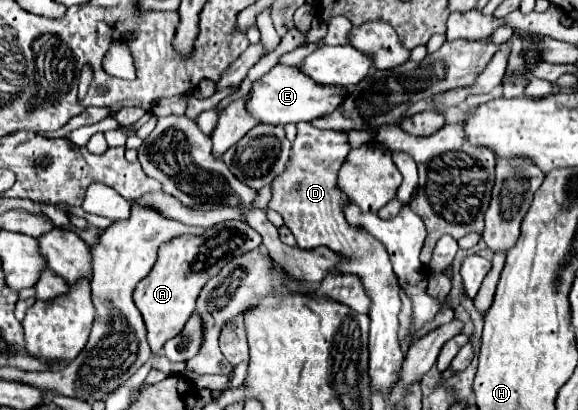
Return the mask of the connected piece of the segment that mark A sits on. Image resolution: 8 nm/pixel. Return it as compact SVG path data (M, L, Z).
M226 221L206 229L206 233L202 235L178 235L168 243L160 245L156 265L134 289L134 303L144 317L148 329L148 343L154 355L160 353L162 345L168 339L182 331L184 323L194 313L200 287L204 287L204 283L212 279L212 275L218 275L220 267L224 267L224 263L228 263L232 255L240 255L240 243L258 237L258 233L254 231L250 237L248 229L252 227L244 221Z

